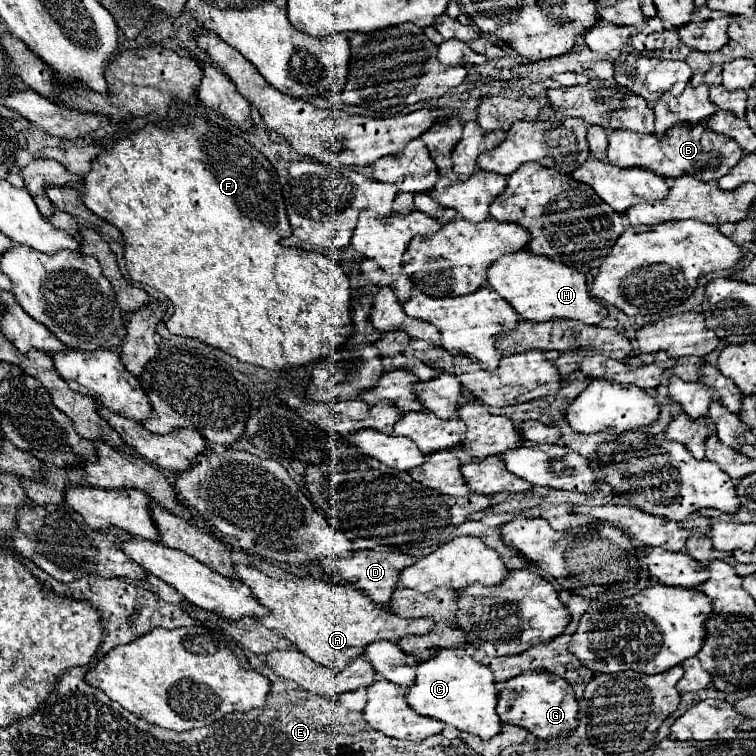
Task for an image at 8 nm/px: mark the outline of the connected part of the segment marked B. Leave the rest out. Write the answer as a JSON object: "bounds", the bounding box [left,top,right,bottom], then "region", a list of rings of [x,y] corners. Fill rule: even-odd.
{"bounds":[607,124,745,182],"region":[[[697,124],[693,128],[677,126],[663,140],[659,140],[657,136],[651,136],[651,134],[639,134],[639,132],[629,132],[629,130],[611,130],[609,148],[607,148],[609,162],[619,168],[645,168],[663,178],[677,178],[677,176],[689,174],[689,176],[697,176],[699,180],[705,180],[705,182],[717,182],[743,158],[743,154],[745,152],[739,148],[737,142],[733,142],[727,136],[721,136],[717,132],[711,132],[703,124]]]}

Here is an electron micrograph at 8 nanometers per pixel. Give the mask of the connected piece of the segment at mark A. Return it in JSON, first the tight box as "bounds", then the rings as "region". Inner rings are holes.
{"bounds":[237,564,435,670],"region":[[[239,564],[237,574],[253,590],[253,596],[269,608],[269,616],[259,618],[259,622],[267,628],[279,630],[283,638],[293,642],[303,654],[331,670],[345,668],[345,664],[361,656],[371,642],[399,642],[405,636],[423,636],[435,628],[435,620],[431,618],[401,618],[377,606],[361,590],[349,586],[329,586],[313,578],[277,580],[243,564]]]}

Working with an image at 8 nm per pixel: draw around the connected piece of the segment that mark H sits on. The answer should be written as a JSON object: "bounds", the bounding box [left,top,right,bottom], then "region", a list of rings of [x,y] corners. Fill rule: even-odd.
{"bounds":[487,250,607,326],"region":[[[527,250],[507,254],[495,264],[491,264],[487,276],[489,276],[489,286],[497,290],[497,294],[505,298],[517,310],[517,314],[523,316],[523,320],[549,322],[557,318],[569,318],[597,326],[601,324],[601,320],[607,318],[605,306],[601,306],[597,300],[589,296],[585,274],[561,262],[553,262],[545,256],[535,256]]]}

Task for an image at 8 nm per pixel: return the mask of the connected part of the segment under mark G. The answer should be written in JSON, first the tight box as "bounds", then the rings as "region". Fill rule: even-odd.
{"bounds":[497,670,579,740],"region":[[[543,670],[525,672],[507,680],[503,684],[503,690],[499,692],[497,714],[503,724],[521,726],[535,734],[539,740],[565,738],[579,726],[579,706],[571,684],[557,674],[549,674]]]}

